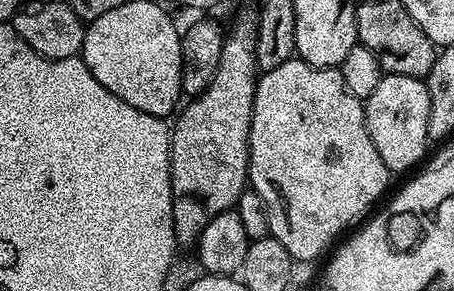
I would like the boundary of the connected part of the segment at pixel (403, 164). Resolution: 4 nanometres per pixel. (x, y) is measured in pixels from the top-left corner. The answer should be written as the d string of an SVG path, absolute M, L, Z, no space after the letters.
M382 74L379 85L375 85L375 93L371 93L364 104L365 128L375 149L379 149L379 157L383 157L383 165L387 165L390 173L412 172L426 158L425 146L431 143L427 129L431 101L426 80Z

